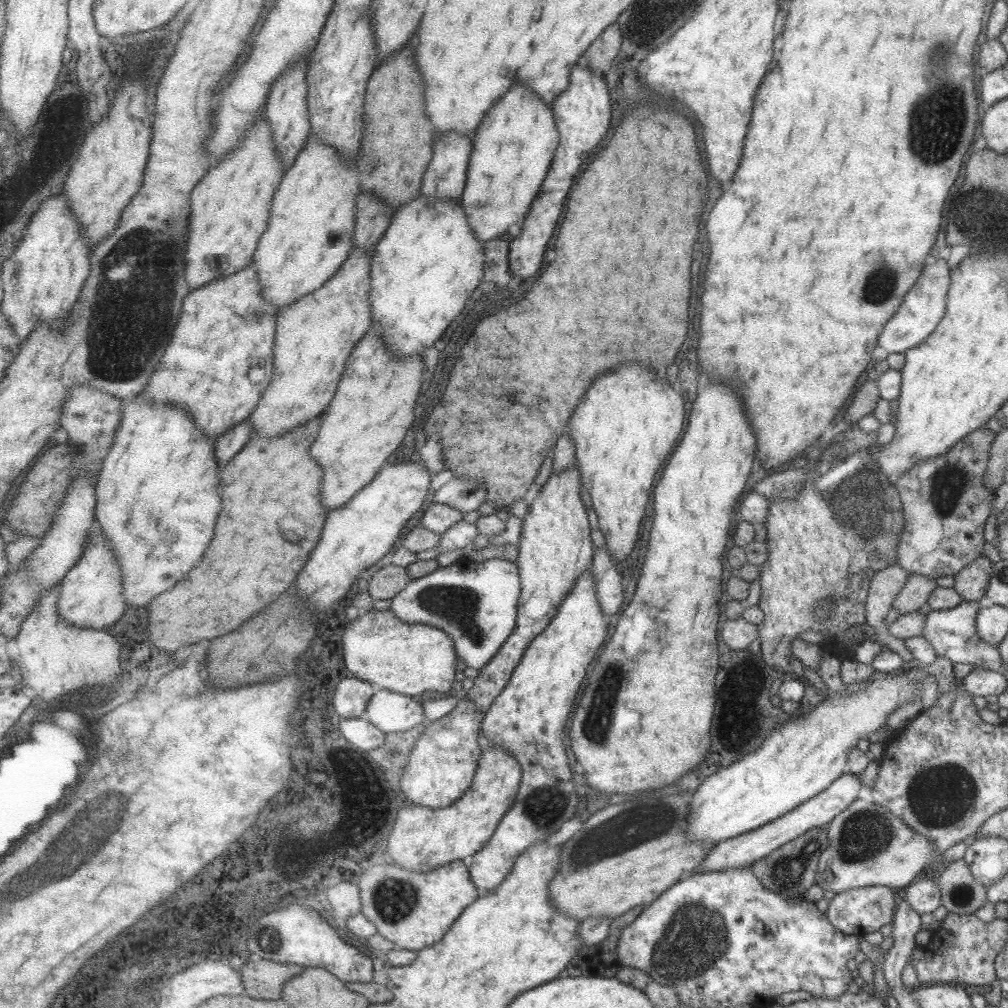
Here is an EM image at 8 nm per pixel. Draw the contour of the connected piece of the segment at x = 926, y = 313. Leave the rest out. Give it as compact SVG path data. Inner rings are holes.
M933 257L927 263L925 268L921 269L918 279L913 286L906 292L905 300L901 302L893 316L883 325L877 345L884 352L902 353L909 348L915 348L933 332L933 329L939 324L941 317L946 309L945 298L949 286L949 266L945 263L945 257Z

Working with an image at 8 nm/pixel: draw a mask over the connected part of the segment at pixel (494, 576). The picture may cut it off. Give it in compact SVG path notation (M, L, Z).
M492 558L483 563L460 559L423 578L411 579L407 588L392 598L393 604L390 609L399 620L409 624L429 624L448 632L456 641L457 654L466 666L480 671L493 660L493 657L516 630L521 593L520 566L517 563L502 560L502 558Z

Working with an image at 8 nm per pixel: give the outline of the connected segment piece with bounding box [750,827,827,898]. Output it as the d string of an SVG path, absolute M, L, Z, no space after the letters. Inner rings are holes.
M813 827L804 832L801 836L797 836L793 840L782 844L776 848L771 854L756 860L750 869L753 876L759 881L763 888L767 888L769 892L776 892L779 896L802 896L802 894L814 884L814 876L818 857L816 853L825 850L827 846L827 837L825 829L821 827ZM805 850L807 854L801 854Z

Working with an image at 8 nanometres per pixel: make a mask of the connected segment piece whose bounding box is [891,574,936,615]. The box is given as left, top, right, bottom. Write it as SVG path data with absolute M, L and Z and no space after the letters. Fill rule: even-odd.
M908 575L903 588L896 594L892 608L905 614L916 611L922 604L925 604L929 593L936 588L933 579L925 578L923 575Z

